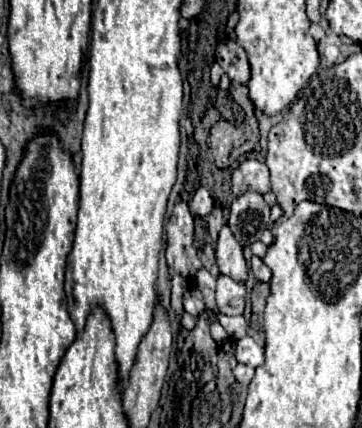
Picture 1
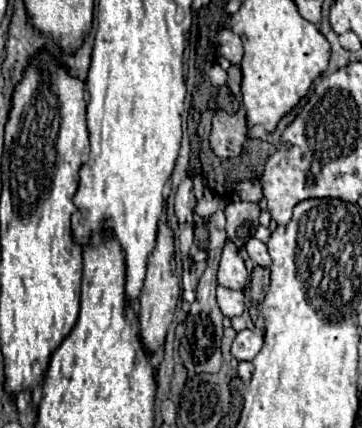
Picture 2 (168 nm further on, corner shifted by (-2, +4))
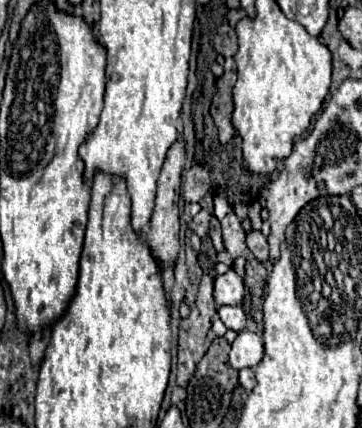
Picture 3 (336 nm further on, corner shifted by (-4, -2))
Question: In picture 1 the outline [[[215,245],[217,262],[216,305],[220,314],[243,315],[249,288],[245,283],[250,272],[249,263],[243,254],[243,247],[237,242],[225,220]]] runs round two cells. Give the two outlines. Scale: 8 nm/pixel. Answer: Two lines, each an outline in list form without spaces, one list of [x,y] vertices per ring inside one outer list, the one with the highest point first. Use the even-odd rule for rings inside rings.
[[[225,220],[215,245],[217,274],[230,276],[237,282],[246,282],[250,272],[249,263],[243,254],[243,247],[237,242]]]
[[[217,274],[217,277],[216,305],[220,314],[243,315],[243,309],[250,292],[249,288],[246,288],[244,282],[237,282],[230,276]]]

